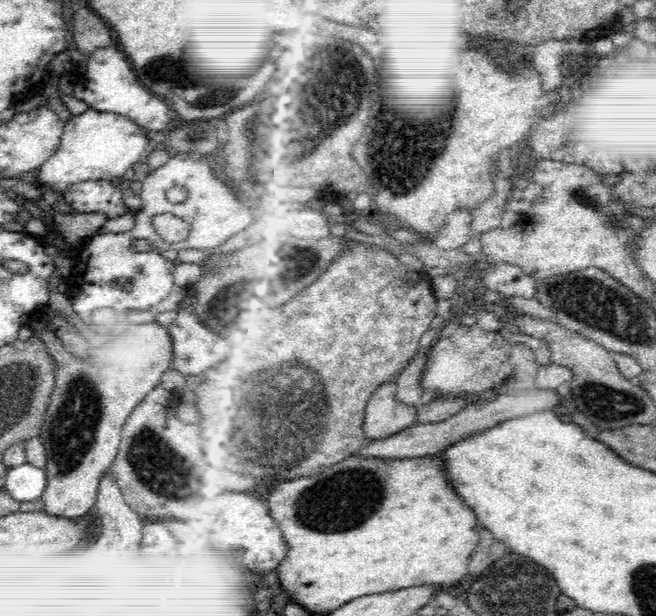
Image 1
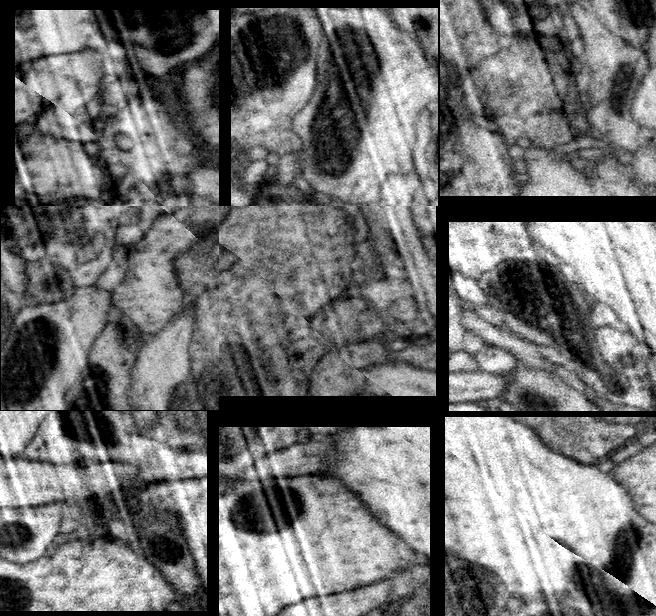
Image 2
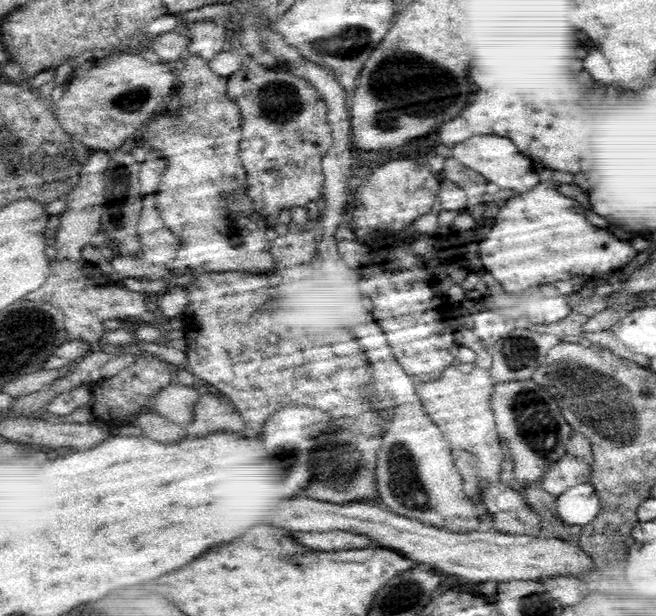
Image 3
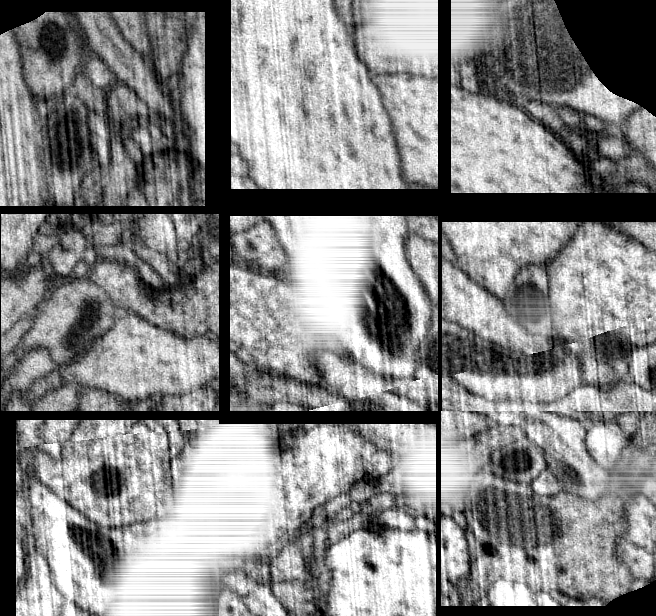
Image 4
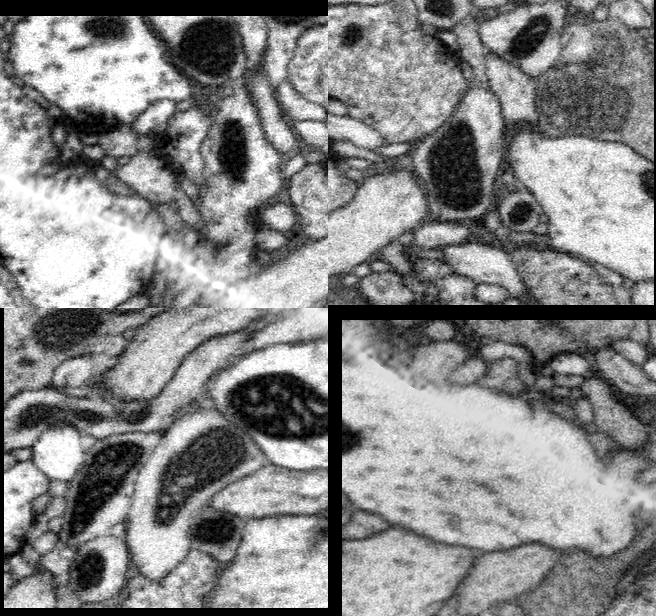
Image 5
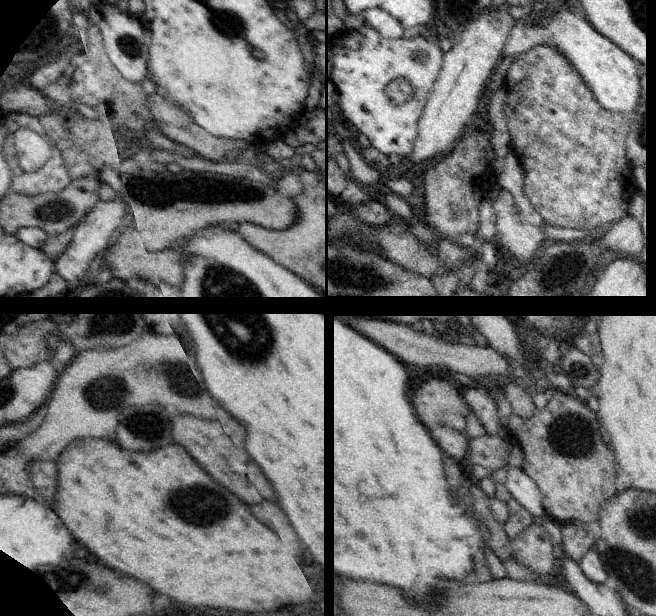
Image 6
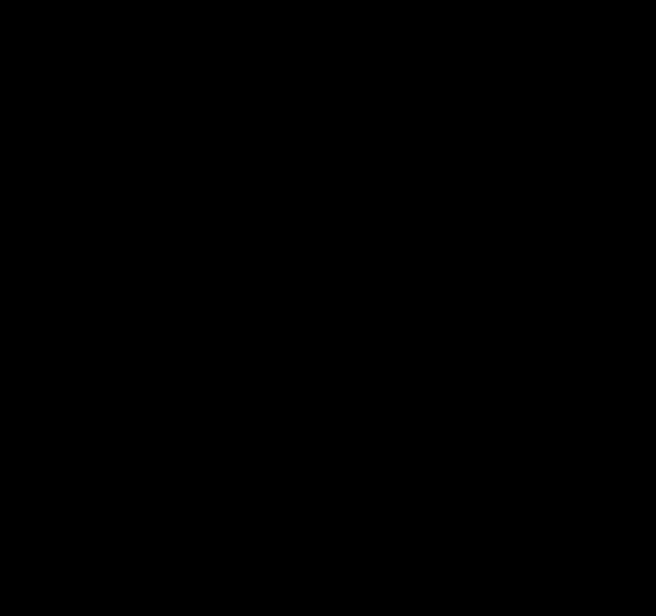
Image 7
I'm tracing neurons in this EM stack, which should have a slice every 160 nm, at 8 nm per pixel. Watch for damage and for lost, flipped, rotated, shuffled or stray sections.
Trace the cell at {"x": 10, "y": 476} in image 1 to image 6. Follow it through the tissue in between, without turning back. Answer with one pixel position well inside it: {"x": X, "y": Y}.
{"x": 91, "y": 239}

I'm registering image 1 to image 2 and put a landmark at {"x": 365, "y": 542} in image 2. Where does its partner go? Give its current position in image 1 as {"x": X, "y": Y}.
{"x": 437, "y": 532}

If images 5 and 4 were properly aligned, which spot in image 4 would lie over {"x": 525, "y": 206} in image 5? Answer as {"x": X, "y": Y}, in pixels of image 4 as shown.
{"x": 61, "y": 249}

